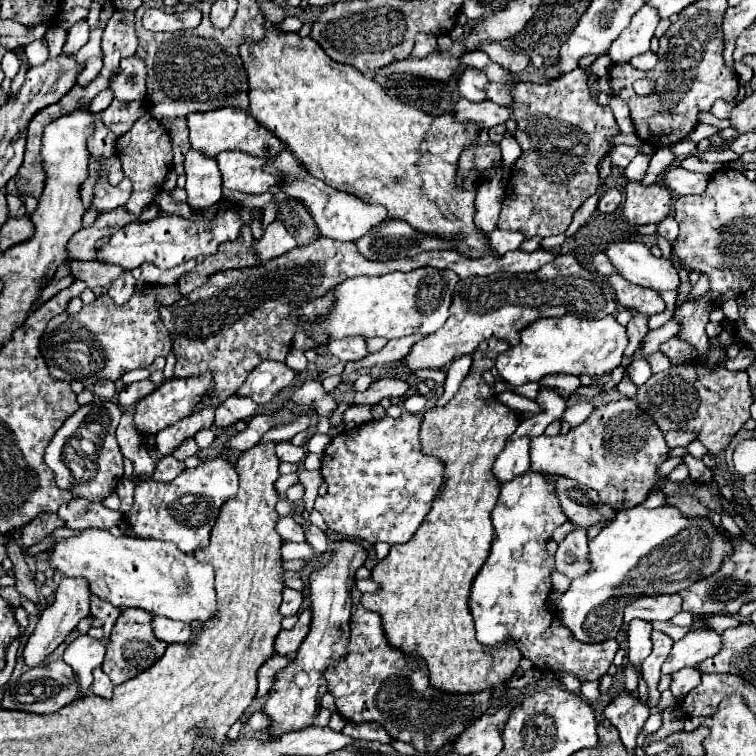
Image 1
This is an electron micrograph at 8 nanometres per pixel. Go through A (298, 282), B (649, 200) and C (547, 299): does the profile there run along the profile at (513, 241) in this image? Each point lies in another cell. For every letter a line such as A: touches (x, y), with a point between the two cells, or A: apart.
A: touches (507, 252)
B: apart
C: apart

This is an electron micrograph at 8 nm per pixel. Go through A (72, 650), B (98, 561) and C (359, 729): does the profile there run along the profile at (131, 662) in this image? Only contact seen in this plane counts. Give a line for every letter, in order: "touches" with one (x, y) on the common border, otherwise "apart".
A: touches (105, 654)
B: touches (137, 607)
C: apart

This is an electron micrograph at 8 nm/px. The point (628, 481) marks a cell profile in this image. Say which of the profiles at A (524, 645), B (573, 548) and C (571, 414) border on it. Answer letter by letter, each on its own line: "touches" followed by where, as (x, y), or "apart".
A: touches (537, 471)
B: apart
C: touches (584, 420)

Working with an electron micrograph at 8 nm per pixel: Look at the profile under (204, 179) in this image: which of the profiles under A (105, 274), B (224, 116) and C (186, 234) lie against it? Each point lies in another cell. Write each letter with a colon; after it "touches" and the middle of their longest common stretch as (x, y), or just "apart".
A: apart
B: touches (203, 152)
C: touches (207, 208)

